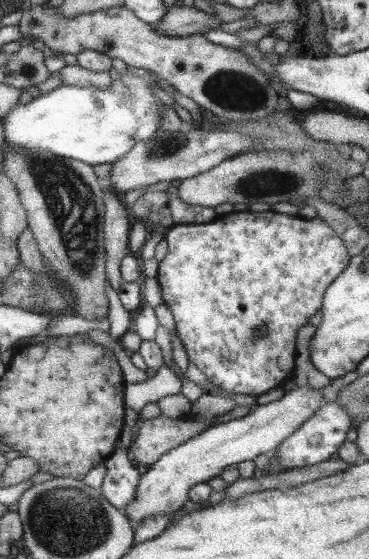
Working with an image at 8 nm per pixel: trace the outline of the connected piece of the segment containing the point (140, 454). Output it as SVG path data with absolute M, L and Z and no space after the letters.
M162 414L153 419L140 420L134 442L125 448L127 459L137 462L139 468L147 467L154 464L161 454L190 440L212 424L210 420L190 422Z

